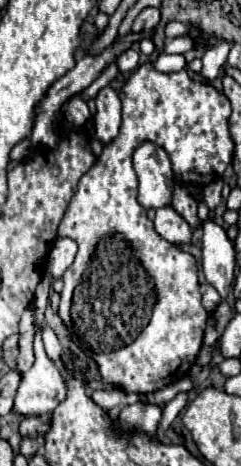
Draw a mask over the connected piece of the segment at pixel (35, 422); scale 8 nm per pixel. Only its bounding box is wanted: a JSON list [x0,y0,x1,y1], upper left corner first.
[19,416,49,436]

